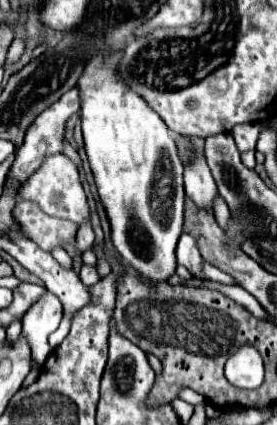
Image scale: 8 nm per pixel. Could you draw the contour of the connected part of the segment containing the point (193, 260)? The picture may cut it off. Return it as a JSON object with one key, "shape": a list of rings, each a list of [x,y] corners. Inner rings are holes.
{"shape":[[[184,231],[180,235],[180,241],[178,241],[178,247],[176,247],[176,257],[178,257],[178,263],[184,265],[194,277],[198,279],[204,279],[200,275],[200,263],[202,263],[202,255],[200,255],[200,249],[198,249],[198,239]]]}

